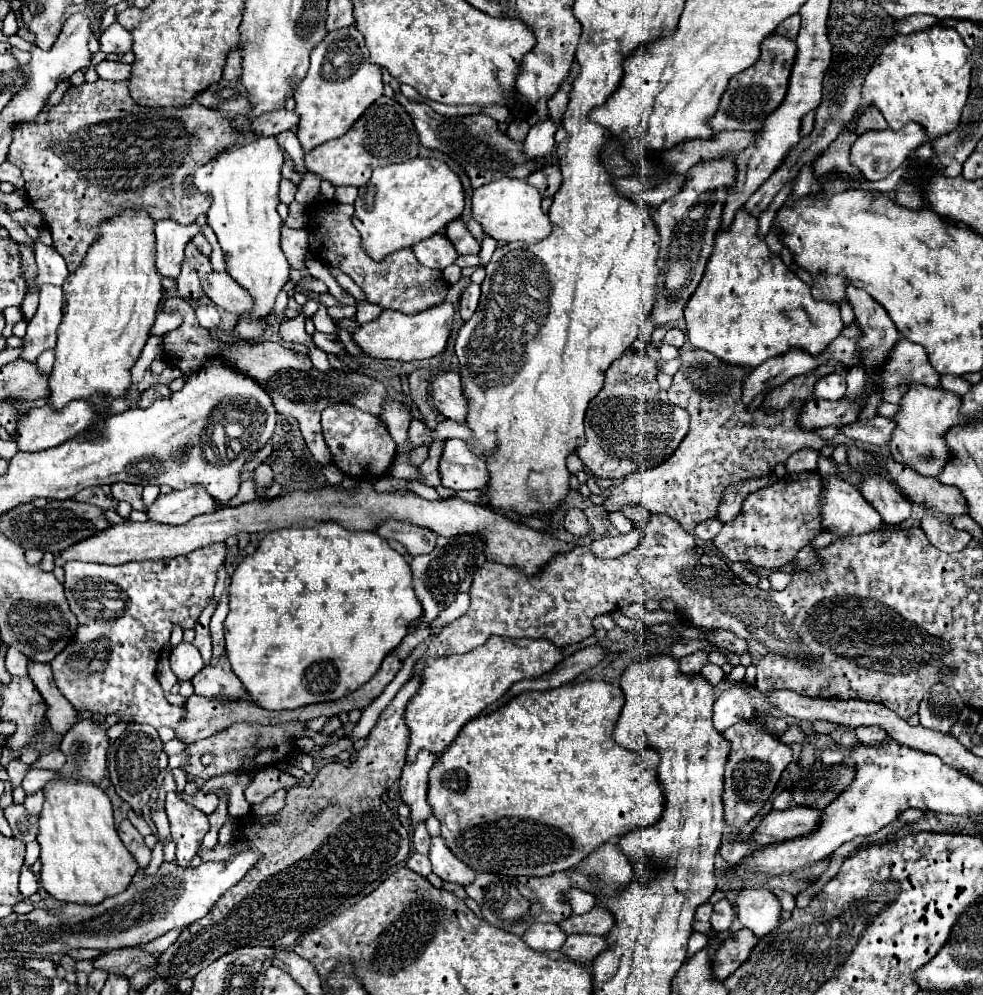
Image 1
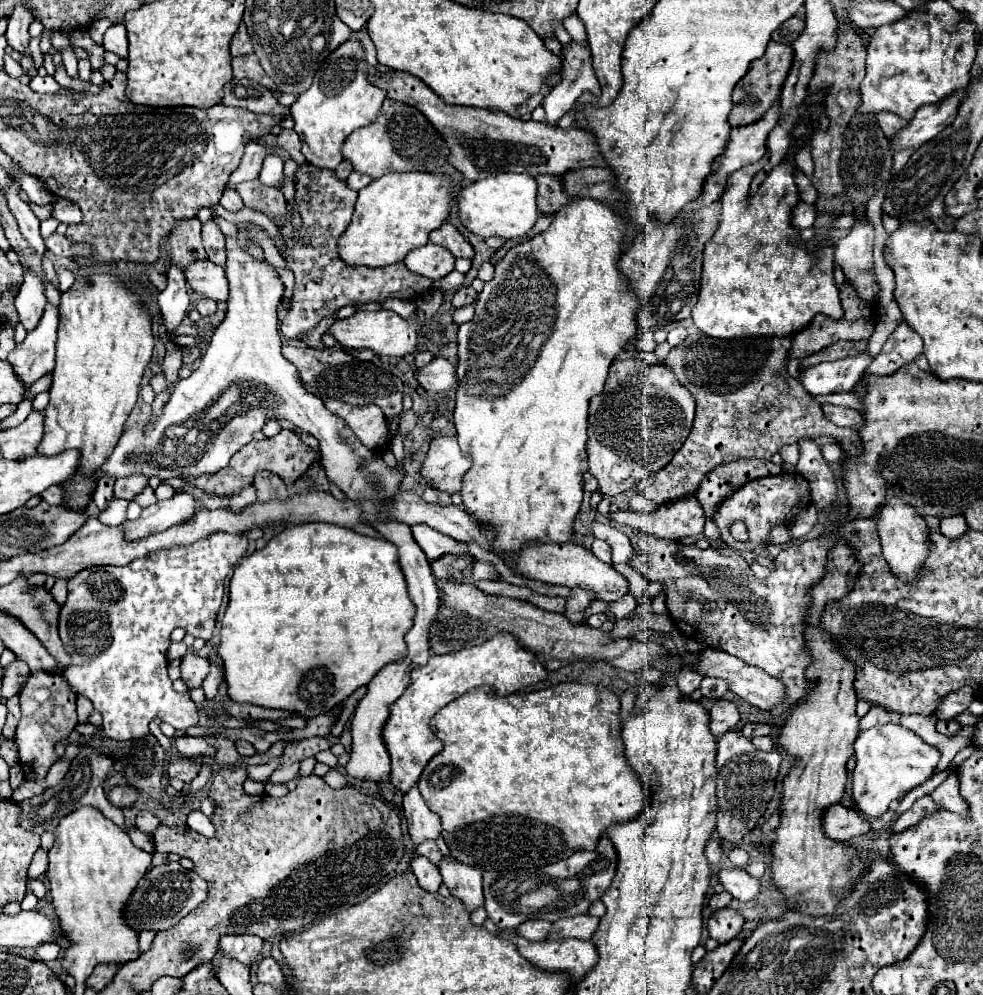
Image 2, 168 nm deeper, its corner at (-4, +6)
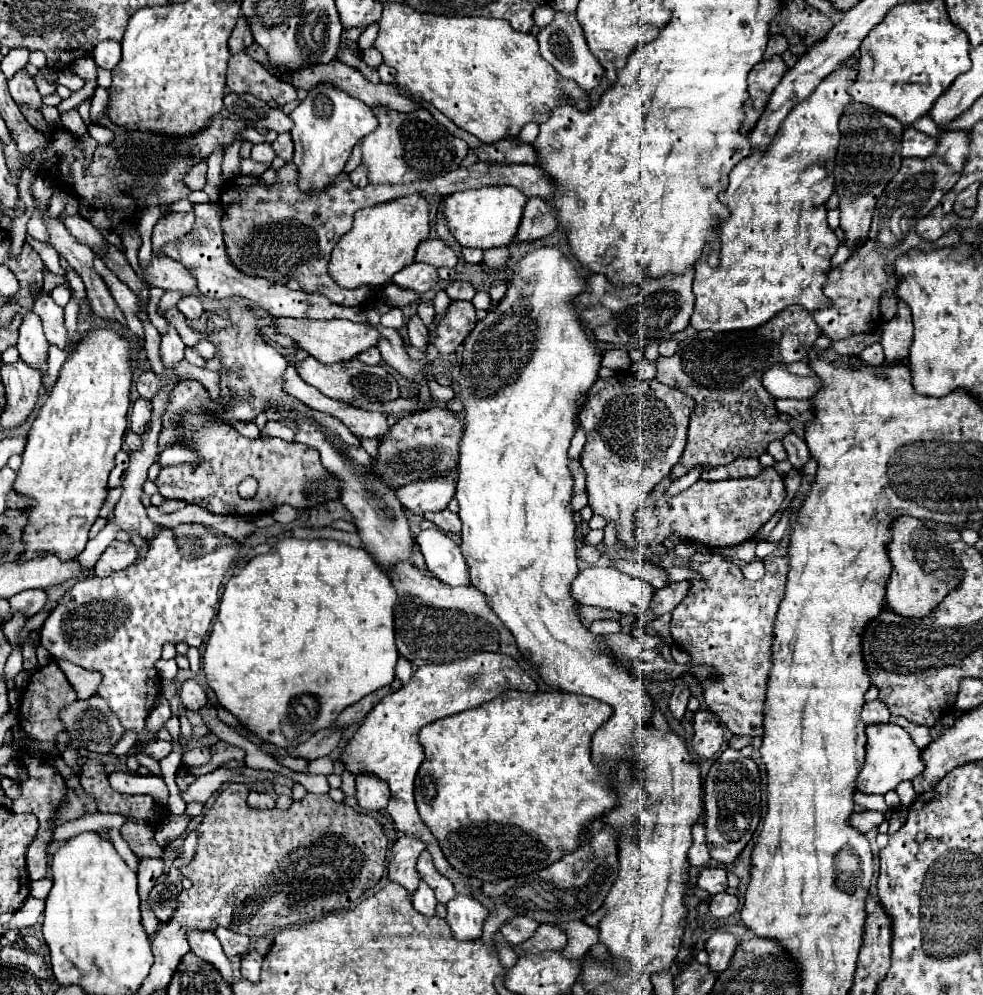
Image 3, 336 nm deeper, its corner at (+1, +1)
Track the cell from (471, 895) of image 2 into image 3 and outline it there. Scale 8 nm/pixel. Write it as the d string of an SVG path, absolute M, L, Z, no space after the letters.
M456 895L448 901L446 921L452 929L452 935L460 941L472 941L482 937L482 923L488 915L488 909L470 895Z

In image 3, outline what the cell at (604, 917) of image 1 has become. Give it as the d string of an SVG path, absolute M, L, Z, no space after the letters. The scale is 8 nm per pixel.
M540 925L538 931L534 933L534 937L530 937L530 941L524 941L520 945L514 947L514 951L520 953L542 953L546 949L554 949L560 951L568 945L568 935L556 927L556 925Z

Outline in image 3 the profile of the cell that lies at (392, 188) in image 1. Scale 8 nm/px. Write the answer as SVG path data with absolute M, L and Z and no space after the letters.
M420 193L396 197L386 203L364 207L354 215L352 229L332 249L328 273L346 289L360 285L382 285L392 279L404 265L410 265L420 241L428 239L430 211L428 201Z

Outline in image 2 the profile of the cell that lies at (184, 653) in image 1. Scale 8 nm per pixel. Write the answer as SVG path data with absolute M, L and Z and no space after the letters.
M187 652L181 664L181 680L187 684L187 688L199 688L203 680L209 674L209 662L205 658L195 656L193 652Z

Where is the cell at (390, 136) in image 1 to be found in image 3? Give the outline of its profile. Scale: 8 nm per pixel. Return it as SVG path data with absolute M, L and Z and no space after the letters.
M374 109L378 129L366 135L358 145L362 149L362 165L368 169L372 185L400 185L416 179L434 179L448 171L458 169L460 161L468 155L468 145L450 135L426 109L398 113L392 109Z

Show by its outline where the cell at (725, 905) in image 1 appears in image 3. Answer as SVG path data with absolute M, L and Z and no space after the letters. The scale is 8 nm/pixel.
M716 931L704 945L706 953L710 955L710 969L714 969L716 973L722 973L726 967L728 967L728 961L730 957L734 955L736 951L736 937L728 931Z

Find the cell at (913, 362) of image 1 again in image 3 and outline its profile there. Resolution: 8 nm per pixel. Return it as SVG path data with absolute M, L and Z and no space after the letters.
M898 301L898 315L882 325L880 343L884 347L884 365L894 365L910 355L910 341L914 337L912 315L906 303Z

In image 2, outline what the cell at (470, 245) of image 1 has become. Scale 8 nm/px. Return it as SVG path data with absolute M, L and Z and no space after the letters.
M447 222L429 234L429 242L447 248L455 258L473 258L471 244L457 232L455 226Z

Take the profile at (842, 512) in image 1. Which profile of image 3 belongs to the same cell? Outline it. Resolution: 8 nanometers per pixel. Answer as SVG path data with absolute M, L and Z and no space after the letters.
M788 433L788 435L782 439L782 443L784 443L784 449L786 449L786 453L788 453L788 461L792 463L794 471L802 473L802 471L804 471L804 465L810 461L810 453L808 453L810 449L808 449L806 441L800 439L796 433Z

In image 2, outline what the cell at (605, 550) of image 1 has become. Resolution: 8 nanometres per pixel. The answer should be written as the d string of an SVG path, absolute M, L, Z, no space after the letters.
M595 540L593 546L591 546L591 552L593 552L599 560L603 560L603 562L611 562L611 548L609 548L607 542Z

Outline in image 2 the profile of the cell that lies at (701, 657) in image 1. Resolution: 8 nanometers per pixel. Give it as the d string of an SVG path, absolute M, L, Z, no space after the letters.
M681 668L679 678L677 678L677 686L685 696L689 696L693 690L699 688L701 680L703 680L703 676L699 676L693 668Z

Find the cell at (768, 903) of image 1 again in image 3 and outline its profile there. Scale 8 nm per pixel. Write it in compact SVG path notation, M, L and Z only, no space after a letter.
M708 867L698 877L698 887L708 891L710 895L726 891L724 883L726 883L726 871L722 871L720 867Z

